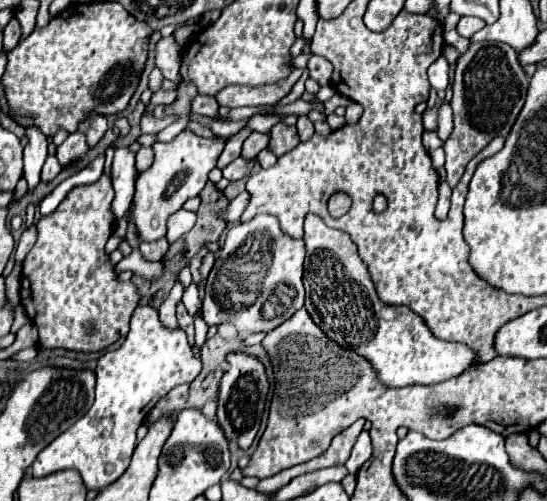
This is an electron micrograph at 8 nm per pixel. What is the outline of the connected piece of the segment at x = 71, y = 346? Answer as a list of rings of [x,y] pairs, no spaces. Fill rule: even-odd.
[[[103,174],[99,182],[69,192],[69,196],[51,216],[43,216],[35,224],[37,240],[23,262],[19,294],[21,306],[25,308],[29,320],[37,326],[37,346],[43,350],[65,348],[73,352],[99,352],[117,342],[121,336],[127,336],[129,332],[129,318],[139,306],[141,296],[137,294],[137,286],[133,282],[117,280],[115,266],[111,264],[109,254],[105,252],[105,242],[109,240],[115,224],[115,216],[111,212],[113,196],[113,186]]]

